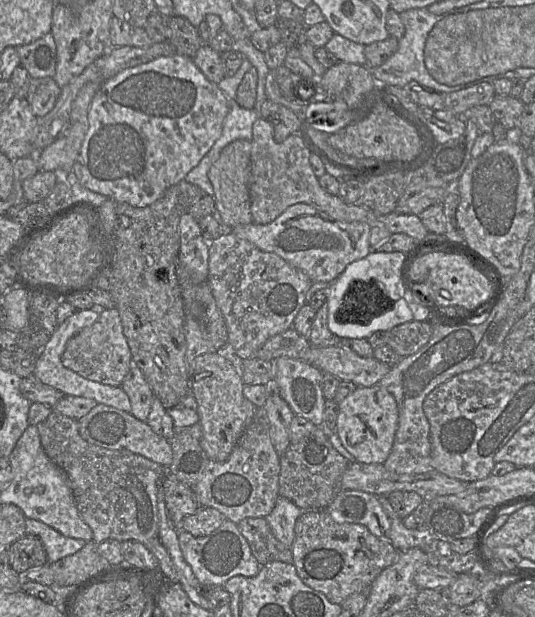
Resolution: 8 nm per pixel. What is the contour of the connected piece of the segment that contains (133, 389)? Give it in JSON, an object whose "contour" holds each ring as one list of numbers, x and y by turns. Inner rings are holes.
{"contour":[[135,364,130,367,120,387,129,397,130,413,138,420,147,422,154,394,142,371]]}

